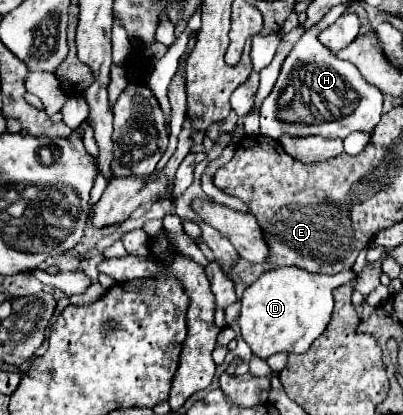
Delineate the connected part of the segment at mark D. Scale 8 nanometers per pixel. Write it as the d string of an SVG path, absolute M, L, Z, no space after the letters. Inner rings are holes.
M278 267L262 273L242 295L242 313L238 325L244 341L252 347L252 353L262 359L268 359L280 351L308 351L312 341L322 335L330 323L334 309L332 291L356 277L353 270L345 270L338 275L320 275L294 267Z

